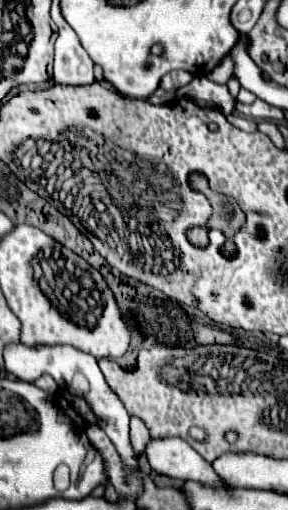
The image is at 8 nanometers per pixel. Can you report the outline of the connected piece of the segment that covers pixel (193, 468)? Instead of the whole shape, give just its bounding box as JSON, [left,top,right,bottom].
[146,439,228,487]

